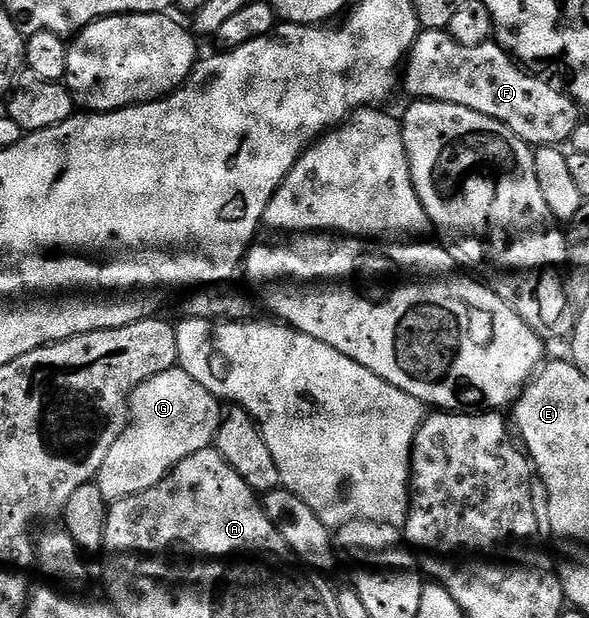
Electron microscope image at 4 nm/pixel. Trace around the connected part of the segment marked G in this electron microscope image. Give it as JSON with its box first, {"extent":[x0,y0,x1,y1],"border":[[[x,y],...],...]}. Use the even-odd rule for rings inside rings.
{"extent":[95,366,222,501],"border":[[[180,366],[143,381],[129,399],[129,424],[119,441],[111,445],[103,469],[97,474],[95,481],[103,497],[106,501],[122,499],[159,485],[179,461],[187,461],[191,453],[214,446],[222,414],[222,400],[203,389],[203,385]]]}

